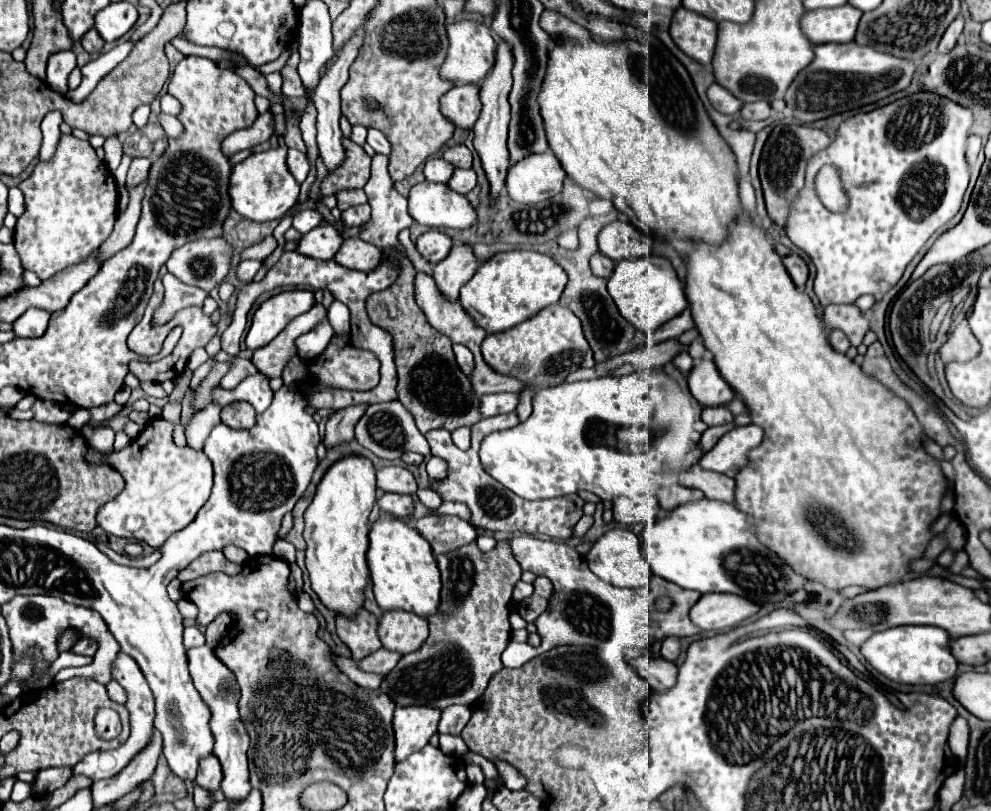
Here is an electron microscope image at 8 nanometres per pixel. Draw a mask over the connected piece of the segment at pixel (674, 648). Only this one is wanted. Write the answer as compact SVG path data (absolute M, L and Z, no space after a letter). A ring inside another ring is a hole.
M667 638L663 640L663 646L661 646L661 656L675 662L677 656L679 656L679 638Z

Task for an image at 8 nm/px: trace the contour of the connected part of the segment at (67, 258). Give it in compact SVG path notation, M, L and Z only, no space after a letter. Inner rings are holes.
M61 134L55 154L51 160L39 160L29 178L19 184L25 196L25 212L19 216L15 226L13 244L25 270L35 272L41 280L51 278L55 272L85 260L99 244L113 232L113 224L119 214L119 192L113 174L105 168L103 160L97 158L95 148L87 140L79 140L73 134Z

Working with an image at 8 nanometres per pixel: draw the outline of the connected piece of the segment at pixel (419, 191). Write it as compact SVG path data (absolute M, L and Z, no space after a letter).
M421 182L411 188L409 214L415 222L431 228L467 230L477 224L477 210L471 202L447 184L435 182Z

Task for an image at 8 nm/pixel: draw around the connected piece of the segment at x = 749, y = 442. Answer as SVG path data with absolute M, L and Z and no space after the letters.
M757 424L735 426L731 432L719 438L719 442L701 456L699 466L725 476L735 476L743 466L747 466L747 454L757 448L763 440L763 428Z

